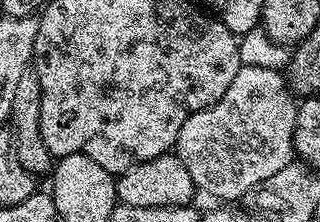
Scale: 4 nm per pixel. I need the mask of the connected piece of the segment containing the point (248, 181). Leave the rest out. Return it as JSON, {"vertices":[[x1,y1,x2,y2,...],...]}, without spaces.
{"vertices":[[242,66,229,84,225,96,209,108,193,112,185,124,173,147,181,164,185,164,189,176,193,176,196,191,212,194,215,198,224,198,224,203,235,204,242,200,251,189,259,187,263,180,276,175,290,165,295,158,293,128,297,120,297,98,291,93,286,77,273,68,249,68]]}

